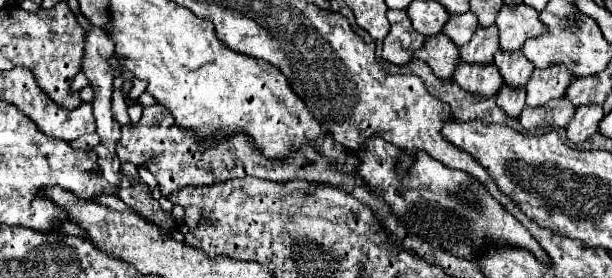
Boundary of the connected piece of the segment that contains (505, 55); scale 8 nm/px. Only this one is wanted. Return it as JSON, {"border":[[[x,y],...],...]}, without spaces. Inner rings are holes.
{"border":[[[497,51],[495,65],[499,67],[505,83],[511,87],[523,87],[535,69],[521,51]]]}

